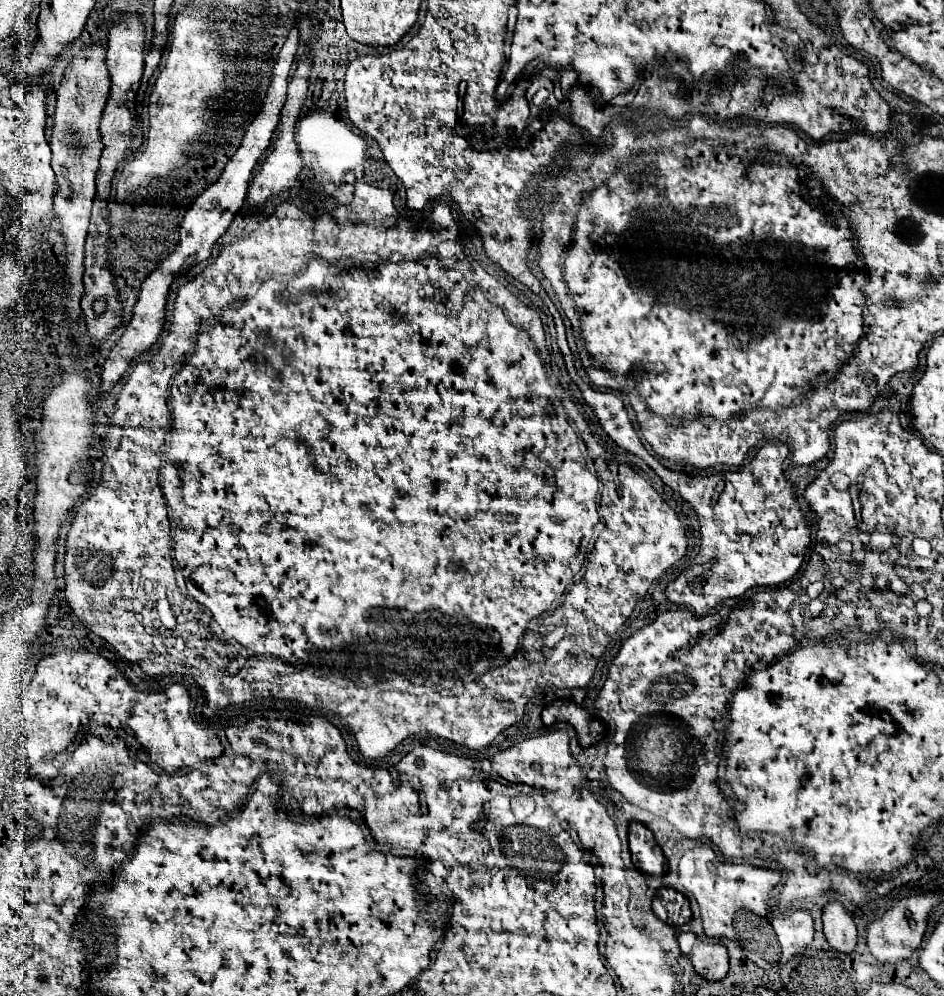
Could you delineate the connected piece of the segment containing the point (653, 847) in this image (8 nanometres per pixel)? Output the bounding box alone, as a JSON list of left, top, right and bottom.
[628,821,666,875]

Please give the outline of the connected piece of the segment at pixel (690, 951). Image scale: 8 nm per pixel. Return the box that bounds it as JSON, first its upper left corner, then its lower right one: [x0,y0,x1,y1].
[680,933,728,979]

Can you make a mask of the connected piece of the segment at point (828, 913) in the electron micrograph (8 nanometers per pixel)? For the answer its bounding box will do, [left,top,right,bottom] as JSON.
[822,901,856,953]

